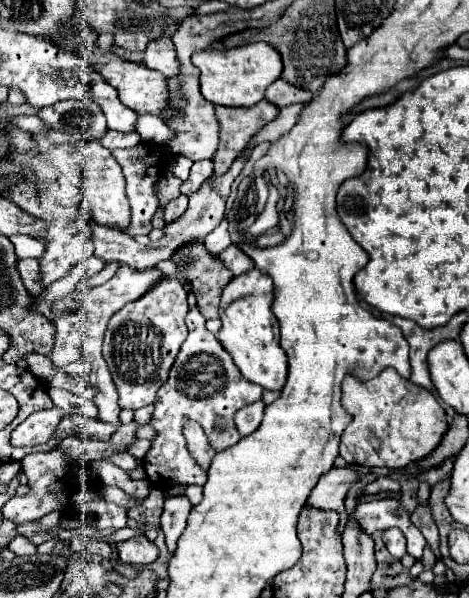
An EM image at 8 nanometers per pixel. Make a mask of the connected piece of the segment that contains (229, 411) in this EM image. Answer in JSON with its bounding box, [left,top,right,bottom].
[142,306,264,487]

